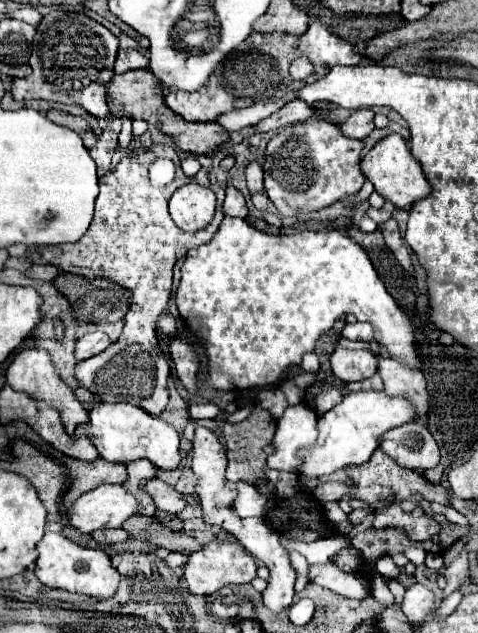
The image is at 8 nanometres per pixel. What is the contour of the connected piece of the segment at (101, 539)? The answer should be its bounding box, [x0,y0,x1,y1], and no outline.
[92,529,130,545]

